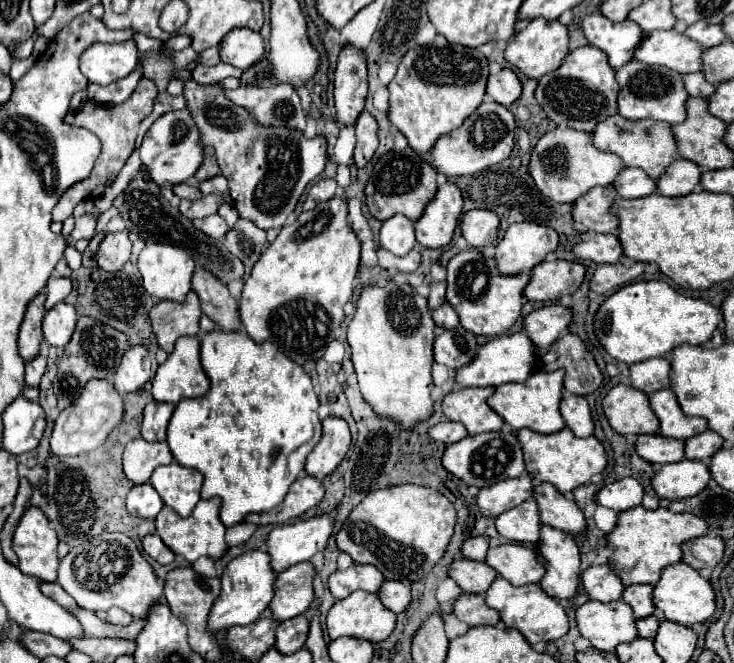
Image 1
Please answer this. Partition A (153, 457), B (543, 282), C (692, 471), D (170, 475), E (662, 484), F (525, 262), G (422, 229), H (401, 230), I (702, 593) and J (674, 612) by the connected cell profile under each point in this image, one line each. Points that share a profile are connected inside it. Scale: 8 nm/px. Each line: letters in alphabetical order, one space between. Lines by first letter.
A
B
C E
D
F
G
H
I J

